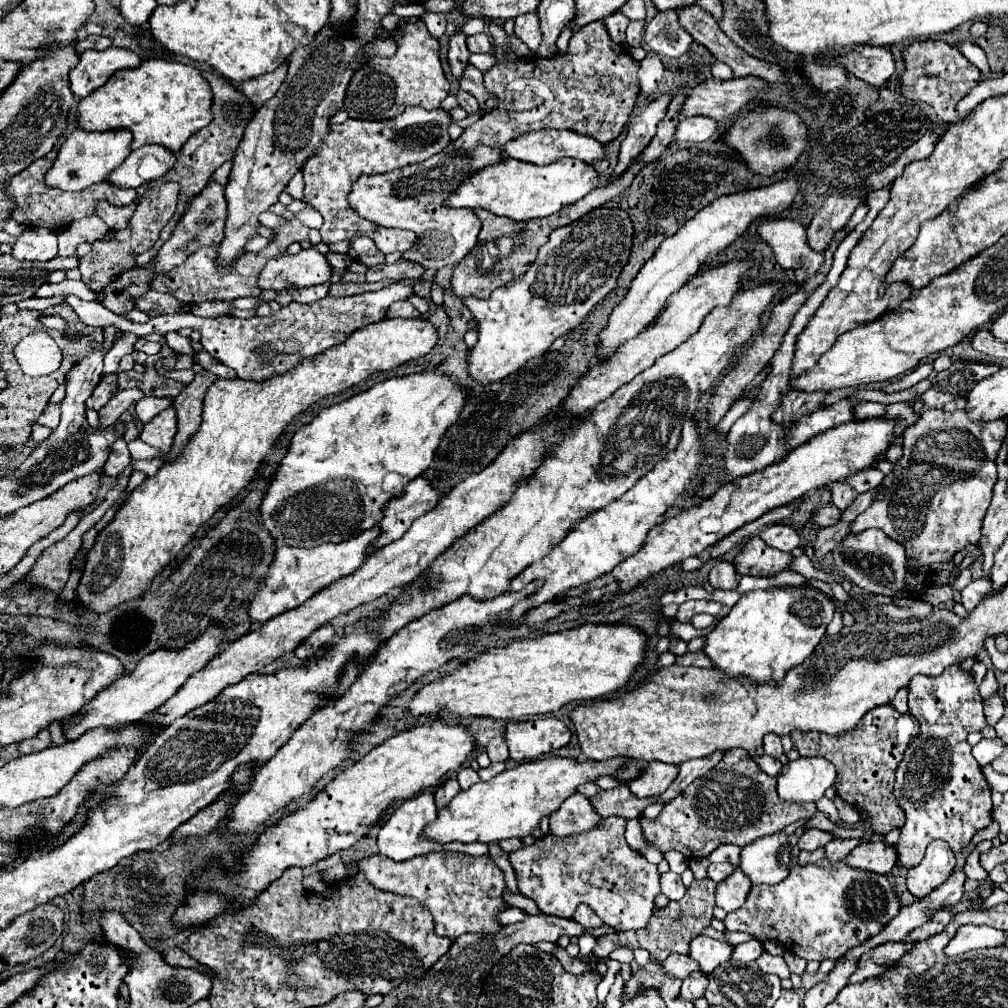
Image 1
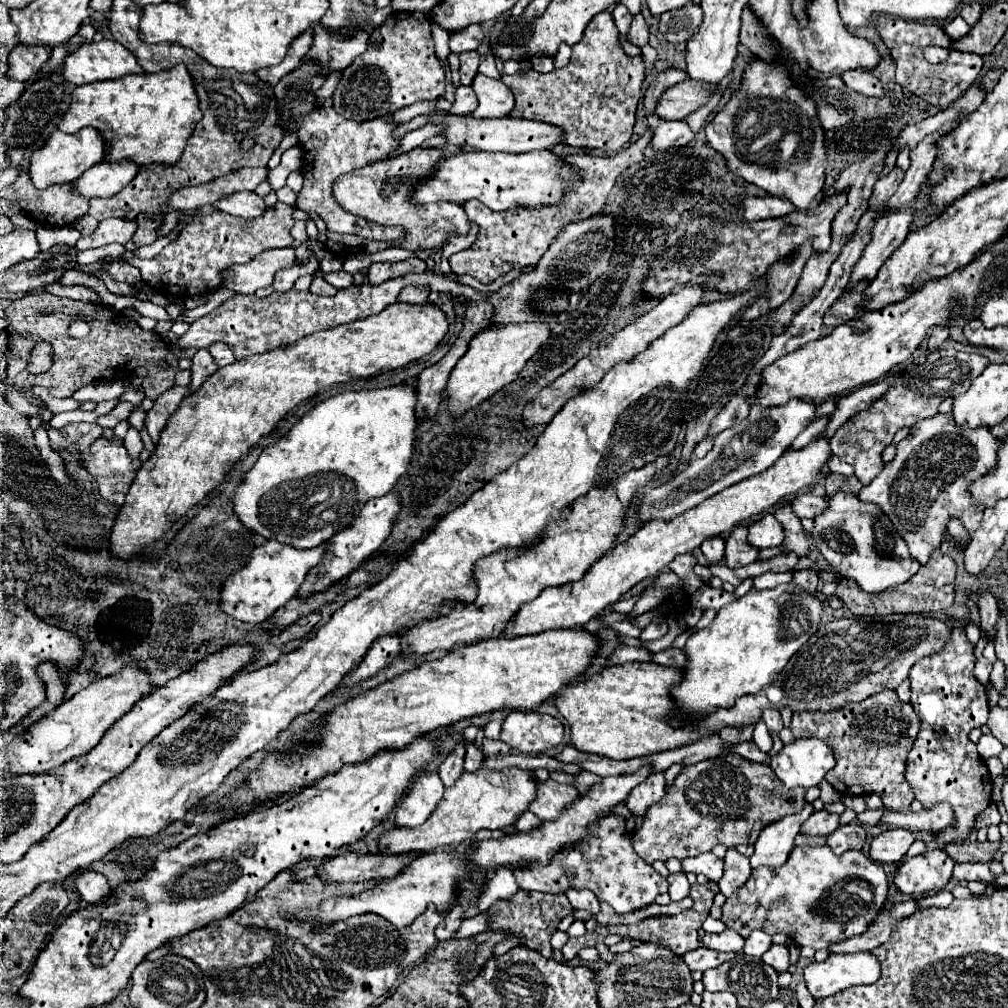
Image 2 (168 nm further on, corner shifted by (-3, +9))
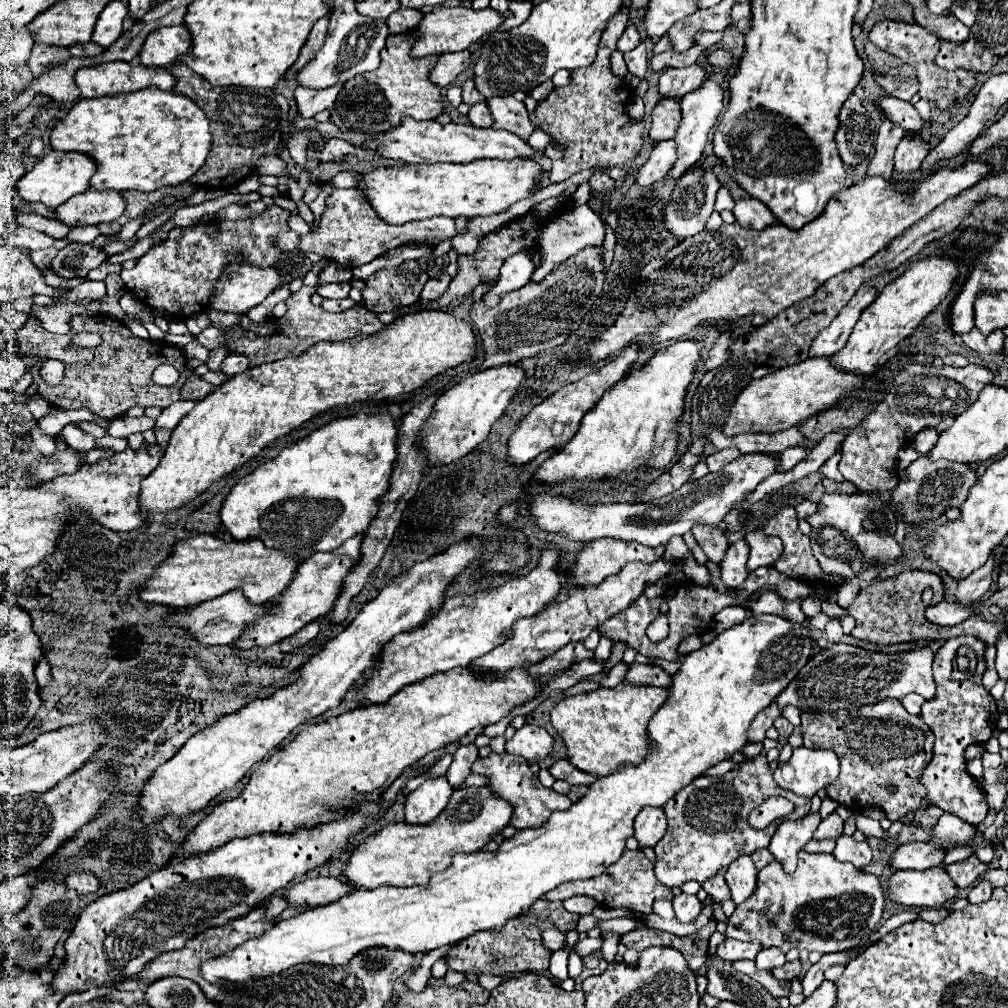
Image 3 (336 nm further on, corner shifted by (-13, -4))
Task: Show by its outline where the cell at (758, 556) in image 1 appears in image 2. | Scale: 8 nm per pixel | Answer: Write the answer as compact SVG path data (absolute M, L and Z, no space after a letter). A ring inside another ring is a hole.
M739 525L737 529L733 529L733 533L725 543L725 565L735 569L749 565L757 559L759 559L759 549L747 543L747 527Z

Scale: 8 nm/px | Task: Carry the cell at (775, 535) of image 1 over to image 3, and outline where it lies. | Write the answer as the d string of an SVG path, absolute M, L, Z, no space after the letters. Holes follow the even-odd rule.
M759 530L747 532L745 542L751 548L749 560L747 560L747 570L749 572L757 570L759 566L773 566L781 556L781 540L777 540L773 536L765 536Z

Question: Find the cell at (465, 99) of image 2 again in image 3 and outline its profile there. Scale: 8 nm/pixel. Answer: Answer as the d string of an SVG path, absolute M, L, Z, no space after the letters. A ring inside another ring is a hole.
M479 102L479 104L471 106L467 118L469 118L469 122L471 122L473 126L477 126L477 128L491 128L491 124L493 124L491 110L489 110L489 106L487 106L485 102Z

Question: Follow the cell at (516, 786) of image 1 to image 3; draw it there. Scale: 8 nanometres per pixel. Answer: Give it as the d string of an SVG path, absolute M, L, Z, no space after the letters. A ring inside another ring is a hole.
M487 786L457 790L453 792L447 808L433 822L387 824L383 830L355 844L345 868L341 870L341 880L345 880L355 890L429 884L429 876L433 872L443 872L455 854L481 850L493 834L499 834L509 824L509 818L509 804L505 804L501 798L493 798L493 792L489 792Z

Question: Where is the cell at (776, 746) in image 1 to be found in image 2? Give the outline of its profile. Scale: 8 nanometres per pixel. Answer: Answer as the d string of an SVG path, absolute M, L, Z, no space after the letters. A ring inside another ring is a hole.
M765 709L763 711L763 721L767 725L769 731L779 733L783 729L783 721L781 721L781 713L777 709Z

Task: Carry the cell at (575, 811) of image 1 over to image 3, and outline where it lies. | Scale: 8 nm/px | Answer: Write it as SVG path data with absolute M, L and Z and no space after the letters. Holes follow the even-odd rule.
M491 752L487 758L477 758L473 764L473 774L481 774L485 778L489 778L489 788L495 796L501 796L505 802L509 802L513 806L513 816L511 816L511 826L515 826L517 830L521 828L537 828L541 824L545 824L545 820L549 818L549 814L553 814L555 810L567 810L571 806L571 800L565 794L557 794L551 788L545 788L539 778L531 772L529 764L525 758L521 756L513 756L513 754L495 754Z

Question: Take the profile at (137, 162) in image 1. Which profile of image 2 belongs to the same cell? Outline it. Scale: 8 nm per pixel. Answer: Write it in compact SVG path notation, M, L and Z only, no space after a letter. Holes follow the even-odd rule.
M101 161L99 165L93 165L87 169L77 181L77 191L85 197L111 197L113 193L119 193L125 189L135 175L139 173L139 165L133 161Z

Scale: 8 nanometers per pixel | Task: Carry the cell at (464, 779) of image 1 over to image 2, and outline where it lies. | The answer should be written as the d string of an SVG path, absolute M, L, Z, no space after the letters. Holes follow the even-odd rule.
M471 743L467 745L467 755L465 755L464 768L468 772L477 771L483 763L483 753L479 749L475 749Z

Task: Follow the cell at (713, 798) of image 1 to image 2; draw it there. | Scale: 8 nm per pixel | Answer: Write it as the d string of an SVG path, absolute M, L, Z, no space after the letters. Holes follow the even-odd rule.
M727 753L727 755L713 757L695 765L685 765L681 773L675 777L667 795L659 803L647 809L641 829L633 835L633 847L641 859L645 859L647 863L653 863L657 859L667 861L669 857L675 857L675 859L695 857L699 853L711 851L711 847L717 843L725 847L735 847L739 843L753 845L763 827L787 815L799 813L805 805L807 801L805 801L803 787L787 789L783 787L783 783L779 783L779 779L775 779L775 773L769 765L753 763L735 753Z

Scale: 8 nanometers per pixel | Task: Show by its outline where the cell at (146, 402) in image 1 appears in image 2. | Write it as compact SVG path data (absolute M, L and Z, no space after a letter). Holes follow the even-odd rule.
M120 402L109 414L97 419L101 427L115 427L117 423L126 420L132 413L134 405L130 402Z

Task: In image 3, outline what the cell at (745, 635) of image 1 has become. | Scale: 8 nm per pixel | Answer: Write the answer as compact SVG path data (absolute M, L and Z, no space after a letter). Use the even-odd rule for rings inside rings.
M779 616L747 618L743 624L721 632L711 644L683 656L681 668L675 672L669 686L669 696L665 704L649 720L649 754L641 764L621 764L613 774L597 778L589 786L587 794L575 804L571 804L569 810L553 812L549 820L539 828L519 830L515 836L503 840L503 844L495 852L479 850L471 854L457 854L457 858L453 858L453 864L445 872L435 872L431 876L431 882L427 886L355 890L331 904L309 908L289 920L279 920L263 936L251 938L233 948L231 952L205 960L205 964L201 964L201 976L211 984L247 984L251 980L277 976L305 962L345 966L353 956L373 946L419 954L447 944L455 944L481 930L499 932L507 924L507 920L527 912L535 900L545 896L545 892L569 880L595 878L605 872L605 868L615 864L625 850L627 838L633 836L635 816L645 806L661 808L669 798L673 798L691 780L699 778L707 768L737 754L747 742L747 730L757 712L767 708L789 686L789 682L811 658L811 652L813 642L805 624L793 624L789 620L781 620Z

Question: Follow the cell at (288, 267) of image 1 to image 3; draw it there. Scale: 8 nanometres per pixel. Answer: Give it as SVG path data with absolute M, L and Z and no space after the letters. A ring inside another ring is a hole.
M227 264L221 290L211 294L209 308L221 312L247 314L249 308L261 304L281 282L277 270L249 264Z

